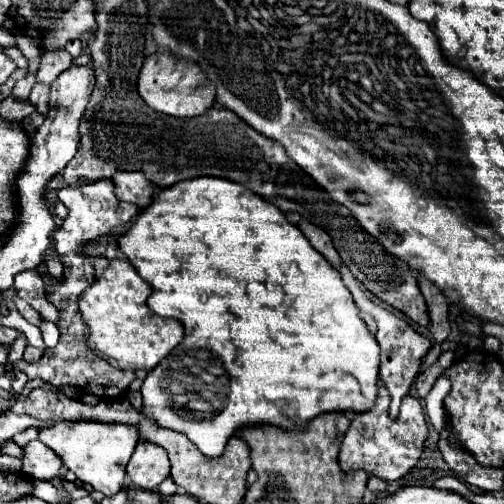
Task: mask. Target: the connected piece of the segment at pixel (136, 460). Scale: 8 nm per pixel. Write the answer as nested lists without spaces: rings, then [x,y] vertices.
[[[138,441],[128,467],[128,477],[140,489],[158,489],[158,485],[170,475],[170,463],[166,451],[150,441]]]

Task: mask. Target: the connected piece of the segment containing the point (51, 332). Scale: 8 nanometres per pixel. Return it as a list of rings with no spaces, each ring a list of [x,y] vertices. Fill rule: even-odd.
[[[44,321],[44,323],[42,323],[42,327],[40,327],[40,331],[42,331],[44,343],[46,343],[46,347],[48,347],[48,349],[52,349],[52,347],[56,347],[56,345],[58,345],[60,333],[58,333],[58,327],[56,327],[54,323]]]

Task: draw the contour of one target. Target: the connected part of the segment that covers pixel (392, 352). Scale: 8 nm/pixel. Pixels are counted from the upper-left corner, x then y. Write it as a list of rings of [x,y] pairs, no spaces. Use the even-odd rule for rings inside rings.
[[[342,263],[338,270],[341,274],[342,280],[346,287],[350,289],[352,297],[358,305],[360,311],[368,311],[376,323],[378,323],[378,333],[376,333],[376,339],[380,343],[380,377],[384,381],[384,385],[388,387],[390,391],[390,397],[392,397],[392,403],[390,403],[390,415],[396,417],[398,415],[398,409],[400,409],[400,401],[402,397],[408,393],[414,377],[418,375],[418,369],[420,369],[420,361],[422,357],[426,355],[426,351],[432,347],[430,339],[426,339],[424,335],[420,335],[418,331],[414,331],[404,319],[396,317],[394,313],[390,313],[388,309],[372,303],[370,299],[366,298],[365,288],[363,285],[352,275],[349,269]]]

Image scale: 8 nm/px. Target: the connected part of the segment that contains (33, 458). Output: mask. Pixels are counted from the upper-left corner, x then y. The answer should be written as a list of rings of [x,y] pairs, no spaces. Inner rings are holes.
[[[30,441],[24,447],[24,473],[28,473],[32,479],[40,479],[40,481],[52,481],[56,477],[60,477],[64,463],[60,461],[60,457],[48,449],[42,441]]]

